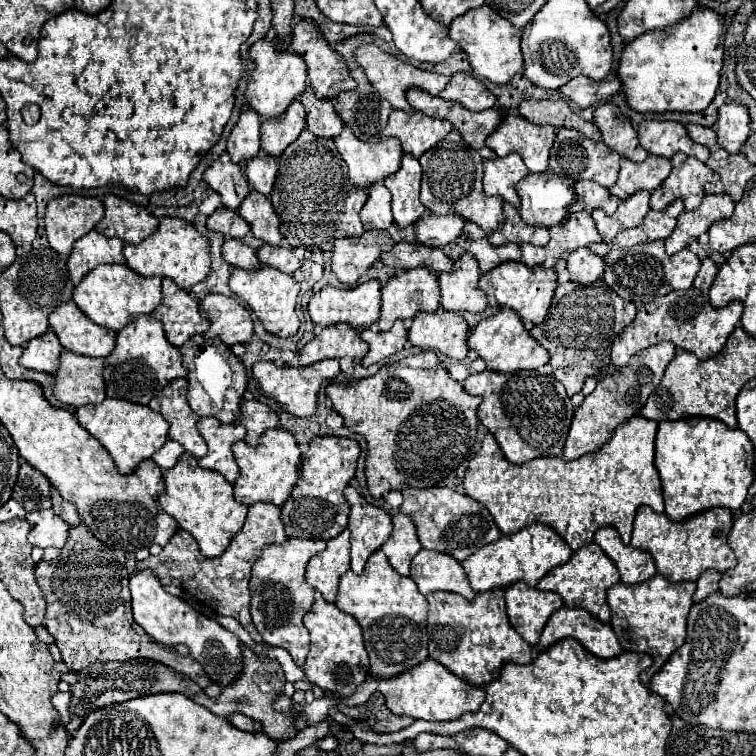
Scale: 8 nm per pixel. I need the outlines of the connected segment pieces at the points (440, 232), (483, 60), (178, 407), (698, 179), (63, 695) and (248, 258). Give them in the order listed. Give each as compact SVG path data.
M426 214L416 222L416 242L422 242L432 248L442 248L462 234L464 224L466 220L458 218L456 214Z
M480 6L454 18L450 24L450 38L456 40L468 54L470 66L478 78L488 78L494 84L506 84L524 66L520 52L520 30L510 26L510 22L506 22L500 14L494 14L490 6Z
M176 378L174 382L168 382L152 400L150 408L164 416L164 420L170 424L168 436L176 442L180 442L188 454L202 458L206 454L206 442L196 430L198 416L188 406L188 380Z
M678 152L672 156L670 176L664 180L662 186L652 190L650 208L664 210L670 202L680 198L686 210L694 210L704 198L702 186L706 182L718 182L718 174L710 170L704 162Z
M57 692L52 697L52 703L54 707L60 712L62 722L66 726L68 724L70 717L68 712L68 705L72 698L72 694L70 692Z
M228 238L222 246L222 258L236 266L236 268L244 268L244 270L258 270L262 264L256 256L256 250L252 250L248 244L244 244L238 238Z

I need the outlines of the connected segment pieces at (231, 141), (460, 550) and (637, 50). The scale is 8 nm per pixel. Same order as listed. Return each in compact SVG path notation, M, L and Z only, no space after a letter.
M246 108L240 112L240 120L228 136L228 154L232 162L240 164L242 160L260 154L260 124L262 118L256 110Z
M406 488L402 494L404 504L400 506L400 512L412 518L424 548L450 554L462 562L482 546L496 542L502 536L492 514L480 502L452 488Z
M696 8L686 20L674 26L646 32L628 42L618 66L618 78L624 84L628 106L636 112L706 110L720 82L726 30L726 16L710 8Z

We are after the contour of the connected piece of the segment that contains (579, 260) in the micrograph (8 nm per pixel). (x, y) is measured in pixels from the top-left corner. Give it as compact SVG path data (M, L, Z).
M578 248L570 252L566 262L568 262L570 280L580 282L580 284L590 284L598 280L602 276L602 270L606 268L604 258L594 254L590 248Z

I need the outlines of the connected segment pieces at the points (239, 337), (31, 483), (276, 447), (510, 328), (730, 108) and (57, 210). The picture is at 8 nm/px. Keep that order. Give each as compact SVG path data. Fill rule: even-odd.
M208 294L200 302L200 312L210 320L210 328L204 334L206 338L222 338L224 344L244 344L254 334L254 322L248 308L238 300L220 294Z
M24 462L20 466L20 474L18 480L14 484L14 494L12 498L24 506L24 510L42 510L42 508L50 508L52 500L50 500L50 482L48 478L38 472L36 468L32 468L28 462Z
M272 428L262 434L258 448L248 446L246 442L236 442L232 450L240 466L240 476L234 482L234 498L246 506L254 502L270 502L270 504L282 506L300 476L302 452L298 448L296 438L284 428Z
M502 308L494 316L482 320L474 330L468 334L468 346L476 350L476 354L486 362L488 370L494 372L516 372L516 370L534 370L548 362L548 352L542 348L524 328L522 320L514 310Z
M726 102L718 110L718 122L716 122L718 144L730 154L740 152L740 146L750 136L748 124L750 124L748 108L738 102Z
M60 196L46 208L46 238L56 252L70 254L78 238L88 234L104 218L100 198Z

